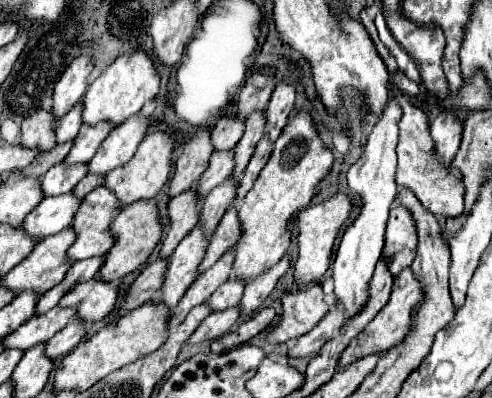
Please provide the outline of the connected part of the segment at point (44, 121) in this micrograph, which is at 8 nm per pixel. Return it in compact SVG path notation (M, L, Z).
M38 108L38 112L32 112L26 120L22 120L20 144L24 148L38 148L40 152L54 148L54 144L56 144L54 124L56 124L56 118L54 118L52 110Z

